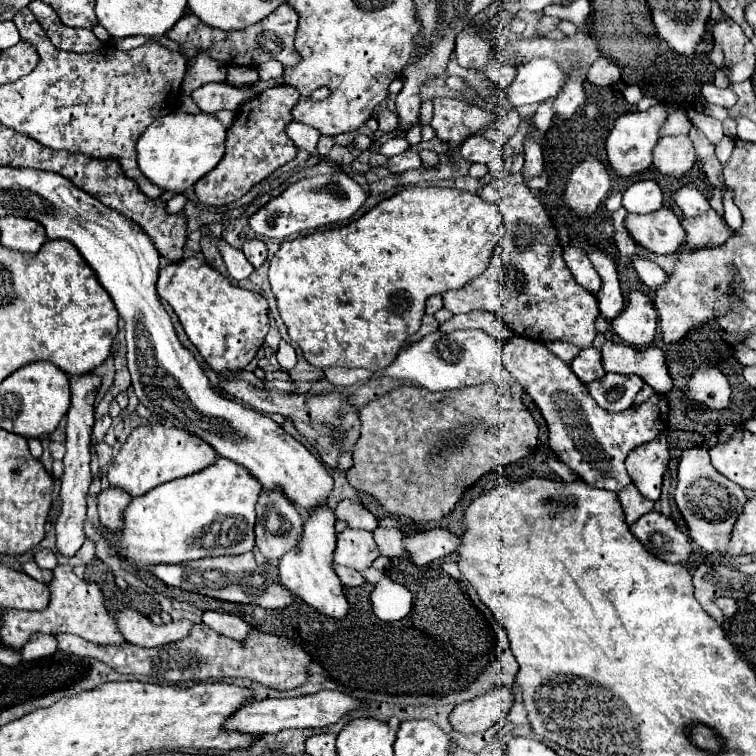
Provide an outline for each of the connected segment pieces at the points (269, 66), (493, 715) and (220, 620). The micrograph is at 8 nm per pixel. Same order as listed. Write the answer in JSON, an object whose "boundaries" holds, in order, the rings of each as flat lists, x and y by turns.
{"boundaries":[[[268,60,268,62,264,62,264,64,260,64,260,66,258,66,260,80,278,78,278,76,280,76,280,70,282,70,282,66,280,66,280,62,276,62,276,60]],[[498,684,492,690,458,704,450,714,450,724,454,730,460,730,464,734,484,732,510,712,514,700,516,694,512,686]],[[204,612,204,624,208,624,212,630,216,630,222,636,228,636,236,642,244,642,248,634,248,624,242,622,238,616,230,614,216,614,216,612]]]}

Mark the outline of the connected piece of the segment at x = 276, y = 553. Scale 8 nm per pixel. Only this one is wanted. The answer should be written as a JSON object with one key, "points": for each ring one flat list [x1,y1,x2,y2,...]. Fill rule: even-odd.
{"points":[[262,486,256,502,256,546,270,560,278,562,284,552,296,548,300,536,302,516,292,500,282,490,268,490]]}

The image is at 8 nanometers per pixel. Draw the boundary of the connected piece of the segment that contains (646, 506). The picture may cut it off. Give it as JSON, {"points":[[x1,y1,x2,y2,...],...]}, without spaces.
{"points":[[630,484,628,488,624,488,624,490,618,494,618,498,620,498,620,504,622,504,624,512,626,512,626,522,628,522,628,526,634,524,642,514,654,510,654,502,648,500,648,498,644,498,634,484]]}

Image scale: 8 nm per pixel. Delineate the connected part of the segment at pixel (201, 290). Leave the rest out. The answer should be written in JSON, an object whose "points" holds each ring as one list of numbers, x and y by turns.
{"points":[[184,258,162,268,158,296,174,308,190,342,214,372,242,370,256,356,268,334,268,302,264,296,234,286,214,266,198,258]]}

